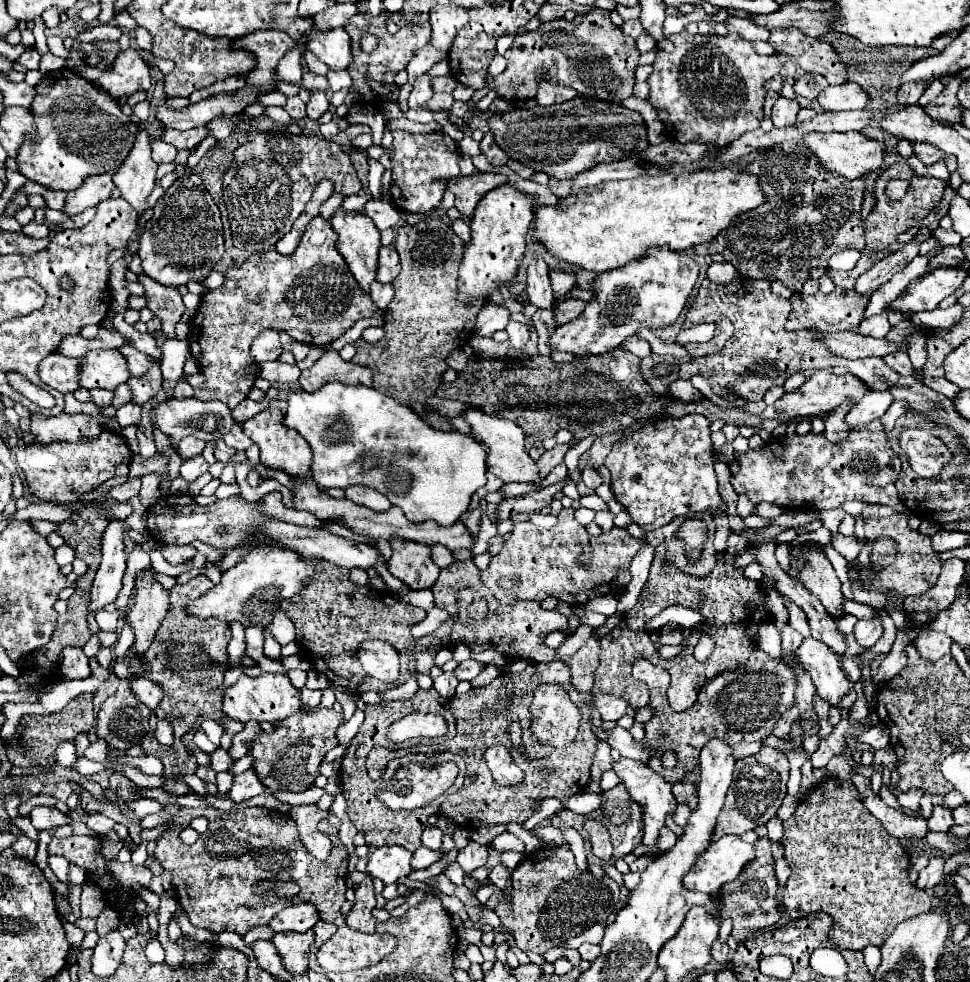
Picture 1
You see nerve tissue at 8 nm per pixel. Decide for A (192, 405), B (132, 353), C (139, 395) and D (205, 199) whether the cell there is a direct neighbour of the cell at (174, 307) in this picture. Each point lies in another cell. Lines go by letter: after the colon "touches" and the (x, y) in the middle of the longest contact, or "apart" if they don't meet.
A: apart
B: apart
C: apart
D: touches (159, 282)

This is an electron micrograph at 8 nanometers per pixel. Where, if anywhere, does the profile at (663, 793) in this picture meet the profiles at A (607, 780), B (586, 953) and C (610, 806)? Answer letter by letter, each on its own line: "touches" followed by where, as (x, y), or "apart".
A: touches (616, 774)
B: apart
C: touches (639, 806)

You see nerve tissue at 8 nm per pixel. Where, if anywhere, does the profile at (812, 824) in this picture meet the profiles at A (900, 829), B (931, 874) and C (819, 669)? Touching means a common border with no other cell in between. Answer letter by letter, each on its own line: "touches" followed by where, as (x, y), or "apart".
A: touches (870, 812)
B: touches (921, 888)
C: apart

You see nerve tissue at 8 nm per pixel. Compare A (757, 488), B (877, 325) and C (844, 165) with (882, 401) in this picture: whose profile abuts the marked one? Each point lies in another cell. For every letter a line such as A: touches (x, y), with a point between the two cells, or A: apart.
A: touches (863, 424)
B: apart
C: apart

